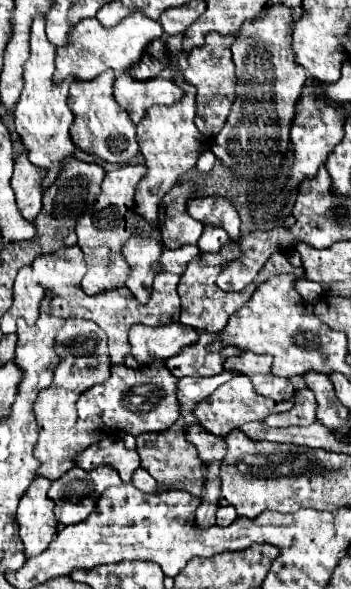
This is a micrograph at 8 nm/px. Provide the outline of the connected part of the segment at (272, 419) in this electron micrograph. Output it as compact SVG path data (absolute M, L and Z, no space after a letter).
M310 389L296 391L294 407L290 411L268 415L264 419L264 423L268 427L290 427L290 425L306 427L314 421L316 421L316 399L314 399L314 393Z

